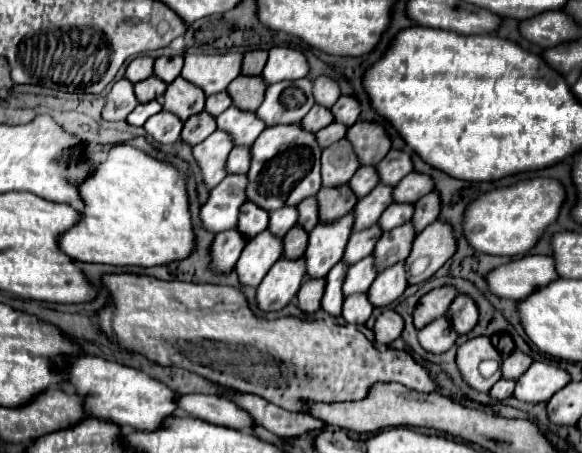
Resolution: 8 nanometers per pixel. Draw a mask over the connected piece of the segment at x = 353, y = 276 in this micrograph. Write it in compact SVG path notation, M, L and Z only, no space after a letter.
M372 257L358 261L346 271L346 277L342 283L344 297L350 297L354 293L366 293L366 289L372 285L374 279L376 279L376 269L374 269Z

